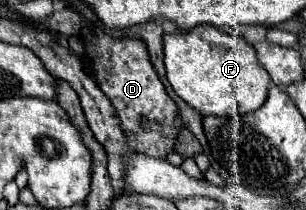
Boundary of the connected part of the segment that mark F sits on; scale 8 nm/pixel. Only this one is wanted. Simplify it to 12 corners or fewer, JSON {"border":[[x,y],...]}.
{"border":[[164,34],[166,78],[202,116],[258,110],[270,76],[238,34]]}

